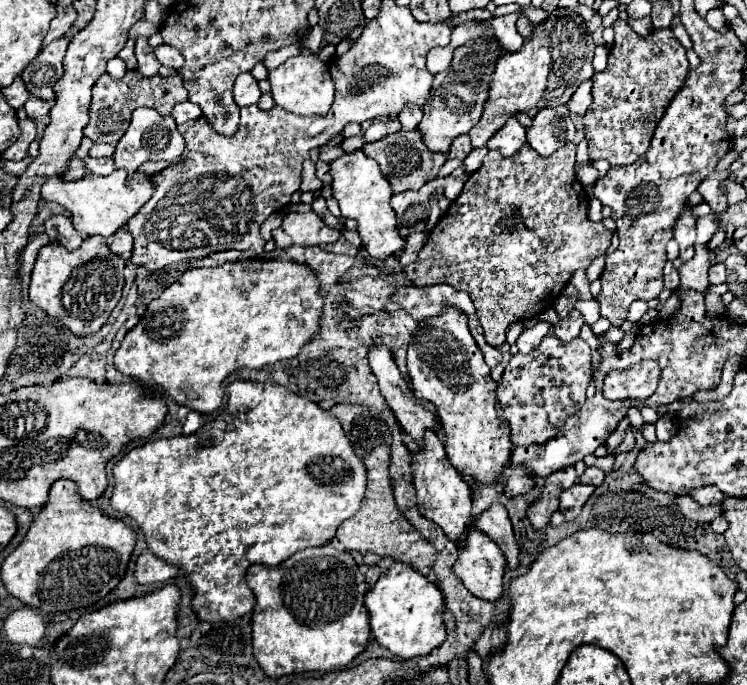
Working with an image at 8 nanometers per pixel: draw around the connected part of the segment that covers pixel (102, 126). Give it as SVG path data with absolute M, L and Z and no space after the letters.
M128 70L126 76L120 80L112 80L108 74L102 74L92 88L90 122L84 128L84 136L90 138L92 142L108 142L108 144L118 142L124 136L124 132L128 130L130 116L132 116L134 108L148 106L148 108L154 108L162 116L170 116L174 104L184 102L186 98L188 98L188 92L180 80L180 74L174 78L156 76L152 80L144 80L140 76L140 72L136 72L136 70L134 72Z

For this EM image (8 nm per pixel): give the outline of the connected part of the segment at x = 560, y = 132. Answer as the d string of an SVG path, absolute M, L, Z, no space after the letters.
M566 106L560 110L542 108L534 118L532 126L526 128L528 132L528 144L540 154L550 156L560 146L574 140L574 124L570 120L570 112Z

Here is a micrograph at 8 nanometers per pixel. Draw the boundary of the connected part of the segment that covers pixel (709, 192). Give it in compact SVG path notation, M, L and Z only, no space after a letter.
M728 170L724 172L714 172L712 176L708 176L700 186L698 192L702 194L702 198L712 206L712 212L724 212L724 208L728 208L724 192L722 192L722 182L728 178Z

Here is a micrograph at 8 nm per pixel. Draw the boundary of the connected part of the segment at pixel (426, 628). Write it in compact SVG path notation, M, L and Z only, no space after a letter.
M394 562L376 582L376 586L366 594L364 600L370 612L370 630L374 640L390 650L398 658L426 656L430 650L438 648L446 640L442 612L444 598L434 582L422 576L408 564Z

